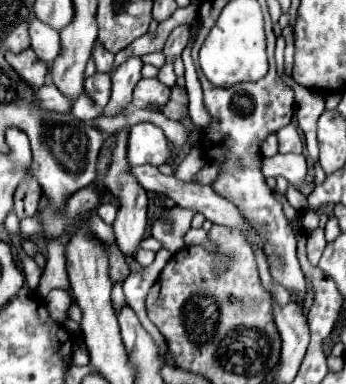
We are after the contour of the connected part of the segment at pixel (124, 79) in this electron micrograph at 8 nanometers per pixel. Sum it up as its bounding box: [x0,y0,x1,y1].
[102,57,142,117]

